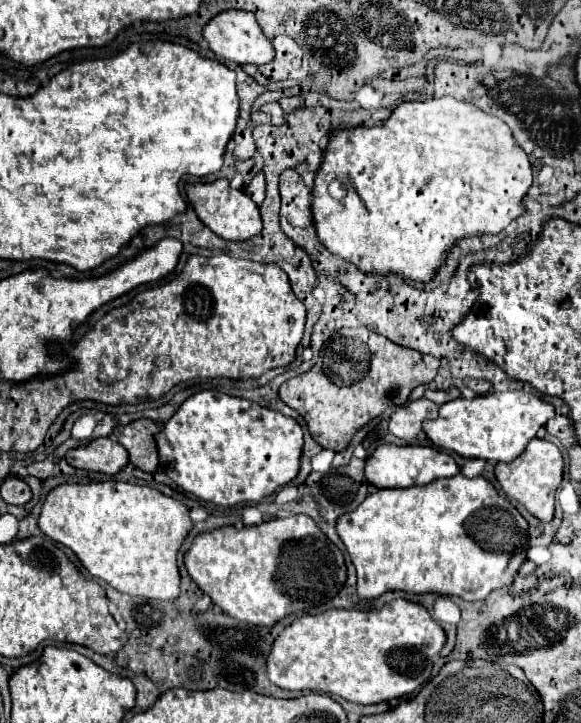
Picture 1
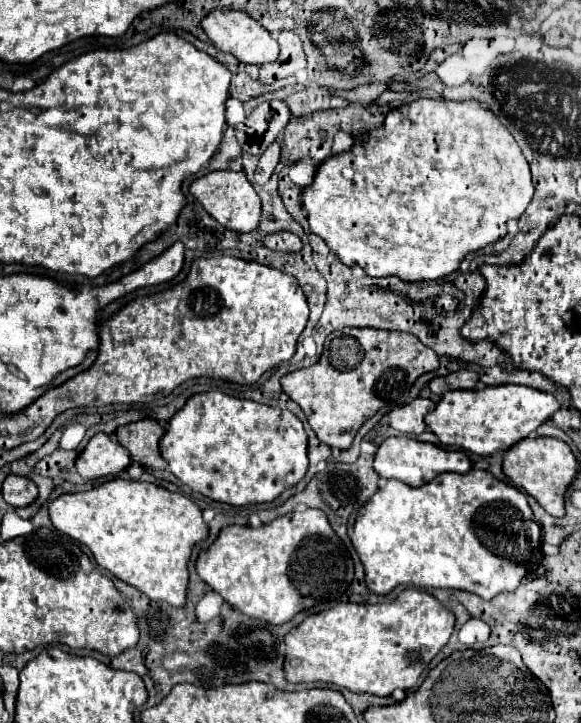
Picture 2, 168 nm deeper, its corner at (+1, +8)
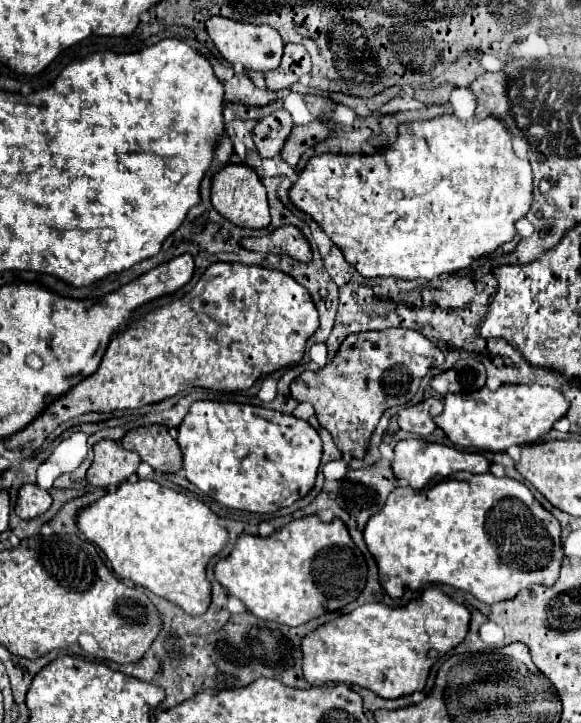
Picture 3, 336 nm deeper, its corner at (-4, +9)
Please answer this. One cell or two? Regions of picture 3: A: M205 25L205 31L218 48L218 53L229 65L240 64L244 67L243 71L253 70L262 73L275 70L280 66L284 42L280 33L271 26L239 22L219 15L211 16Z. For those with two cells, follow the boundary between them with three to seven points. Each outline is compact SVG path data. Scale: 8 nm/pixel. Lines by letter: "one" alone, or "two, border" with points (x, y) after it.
A: one

